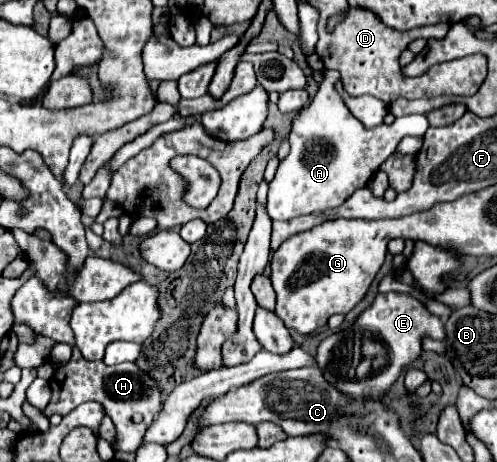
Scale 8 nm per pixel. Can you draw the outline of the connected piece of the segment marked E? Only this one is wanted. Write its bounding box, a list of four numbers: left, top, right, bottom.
[316,291,446,399]

